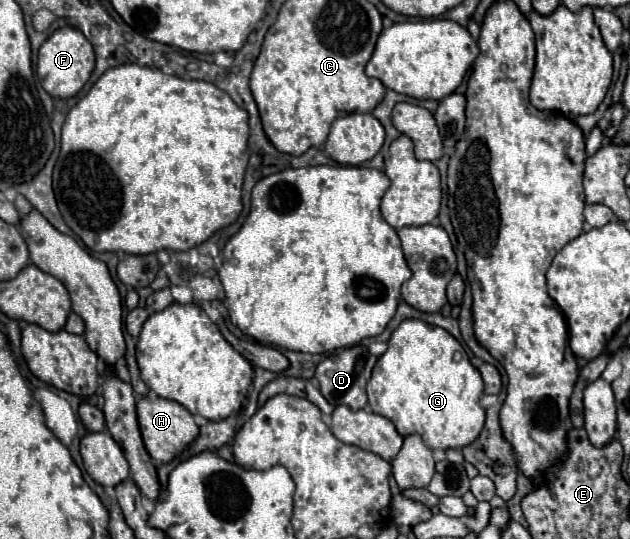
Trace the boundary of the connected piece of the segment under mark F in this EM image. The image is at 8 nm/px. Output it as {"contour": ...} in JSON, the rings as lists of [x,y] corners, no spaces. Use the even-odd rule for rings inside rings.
{"contour":[[[71,26],[55,30],[39,48],[37,56],[37,76],[41,80],[41,86],[53,96],[53,98],[71,98],[75,96],[85,82],[89,80],[91,72],[95,68],[95,52],[89,40]]]}

